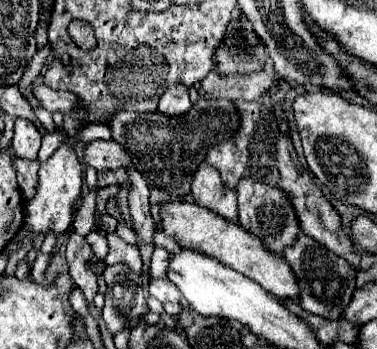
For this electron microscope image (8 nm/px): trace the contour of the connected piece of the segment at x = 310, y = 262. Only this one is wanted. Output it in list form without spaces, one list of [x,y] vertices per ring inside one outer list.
[[[300,234],[296,238],[296,244],[292,244],[292,248],[288,248],[288,252],[284,252],[284,258],[290,262],[294,274],[298,276],[298,284],[300,284],[300,298],[298,304],[310,312],[310,314],[320,314],[322,318],[328,320],[338,320],[344,314],[344,308],[350,304],[352,292],[356,288],[356,276],[350,268],[350,264],[346,260],[342,260],[340,256],[334,256],[332,252],[328,252],[320,242],[312,240],[306,234]]]

